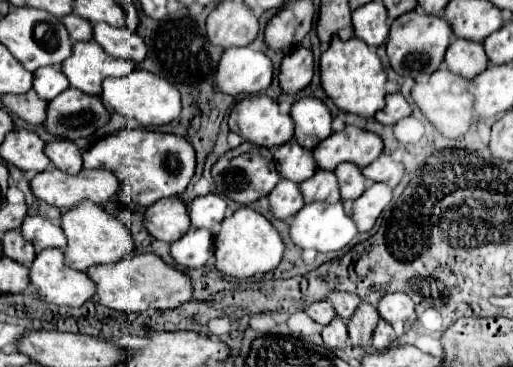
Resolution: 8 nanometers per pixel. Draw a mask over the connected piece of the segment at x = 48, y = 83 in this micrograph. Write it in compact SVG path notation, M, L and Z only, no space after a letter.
M43 66L43 68L37 68L35 72L33 88L43 100L49 102L57 94L69 88L69 80L65 80L65 74L61 72L59 66Z

